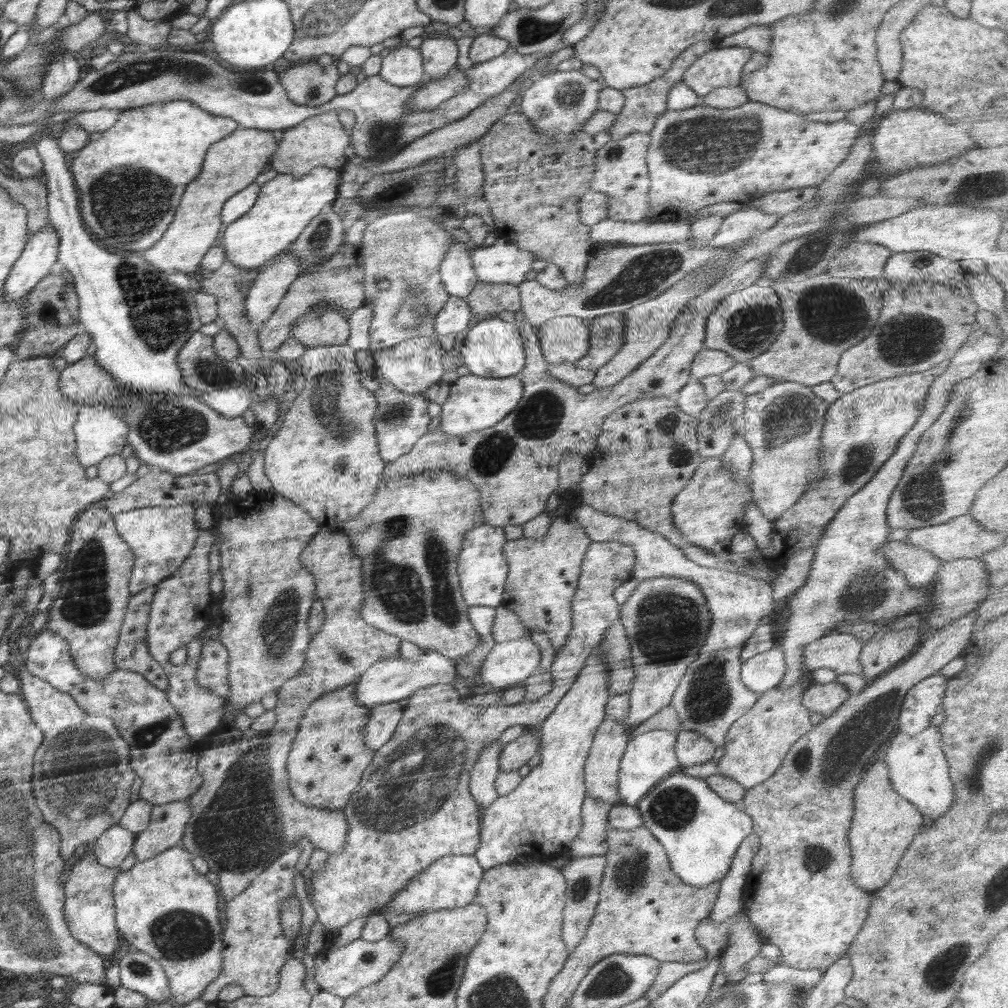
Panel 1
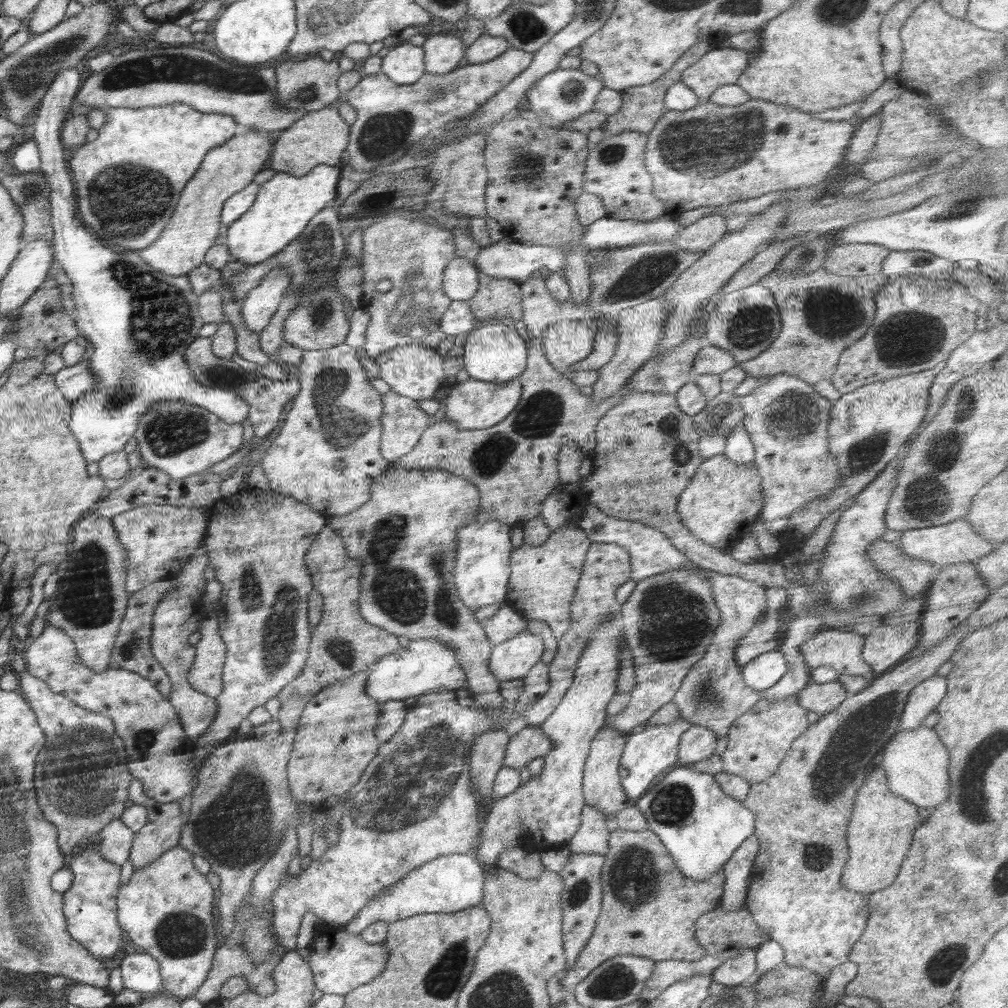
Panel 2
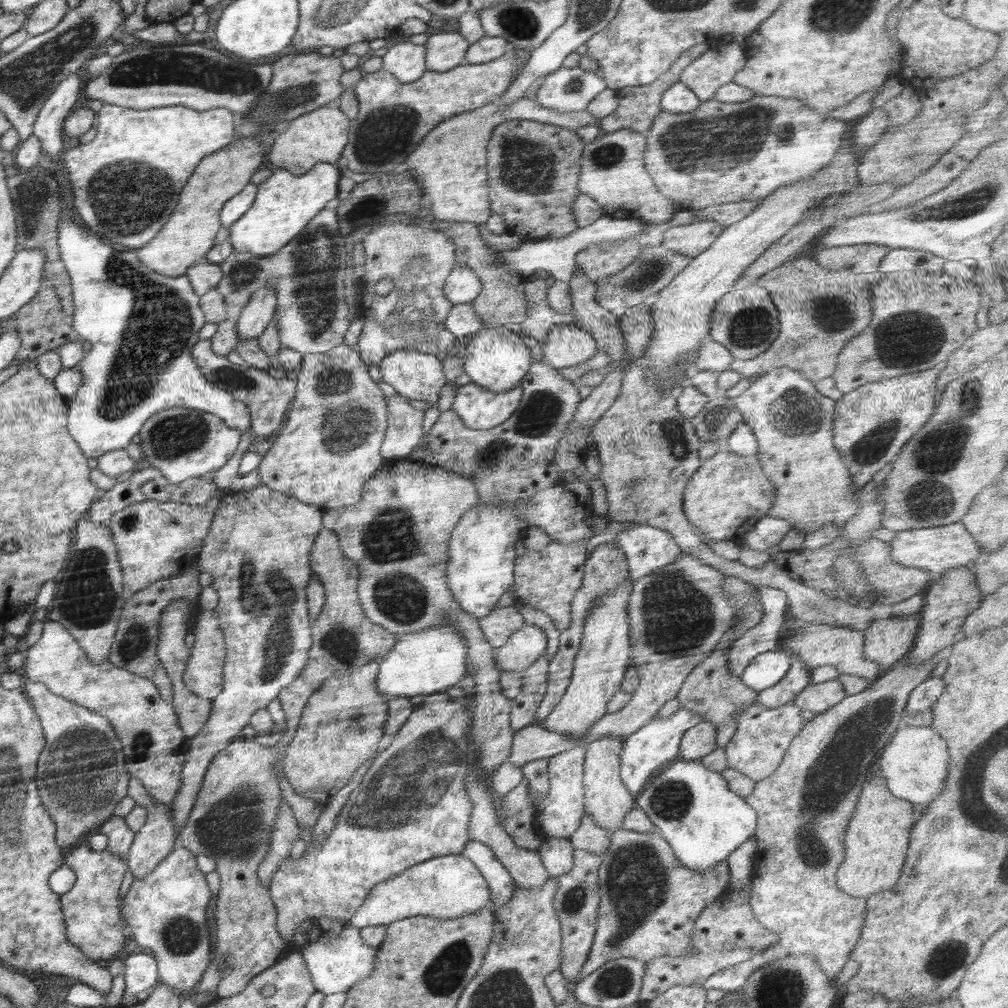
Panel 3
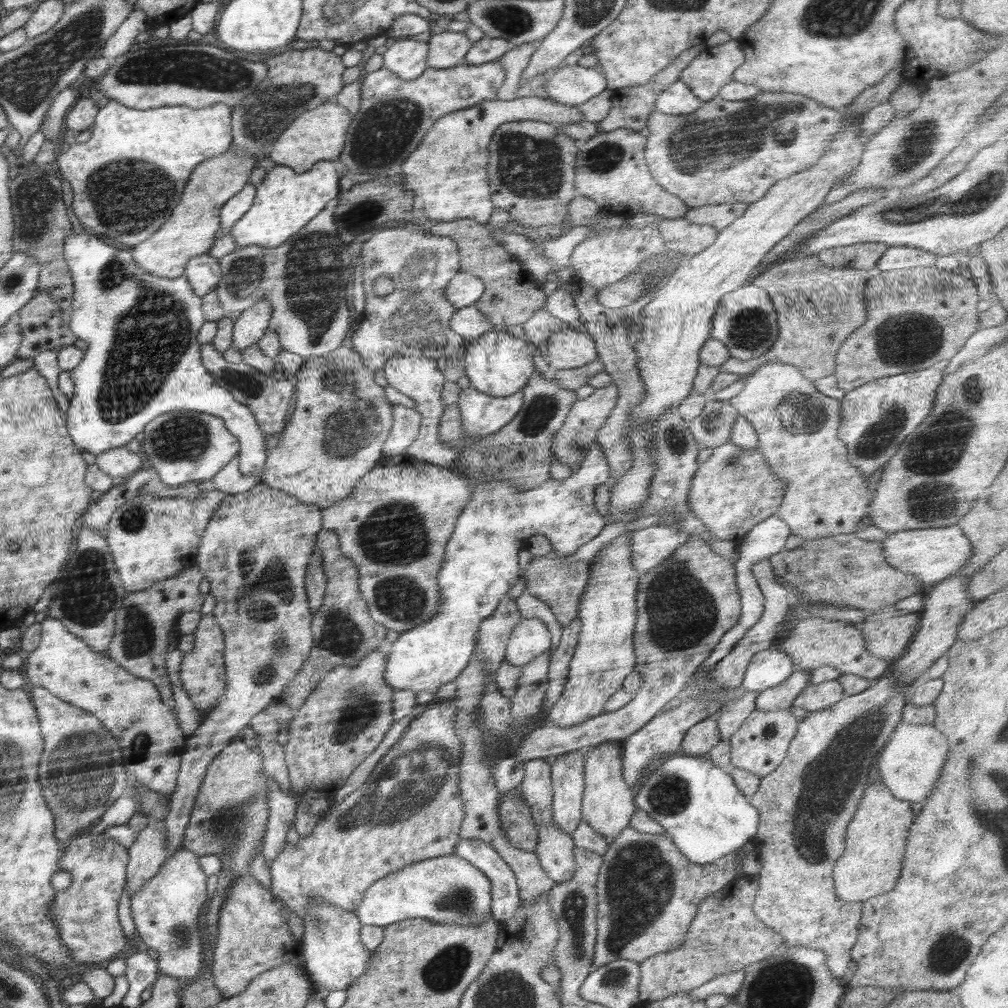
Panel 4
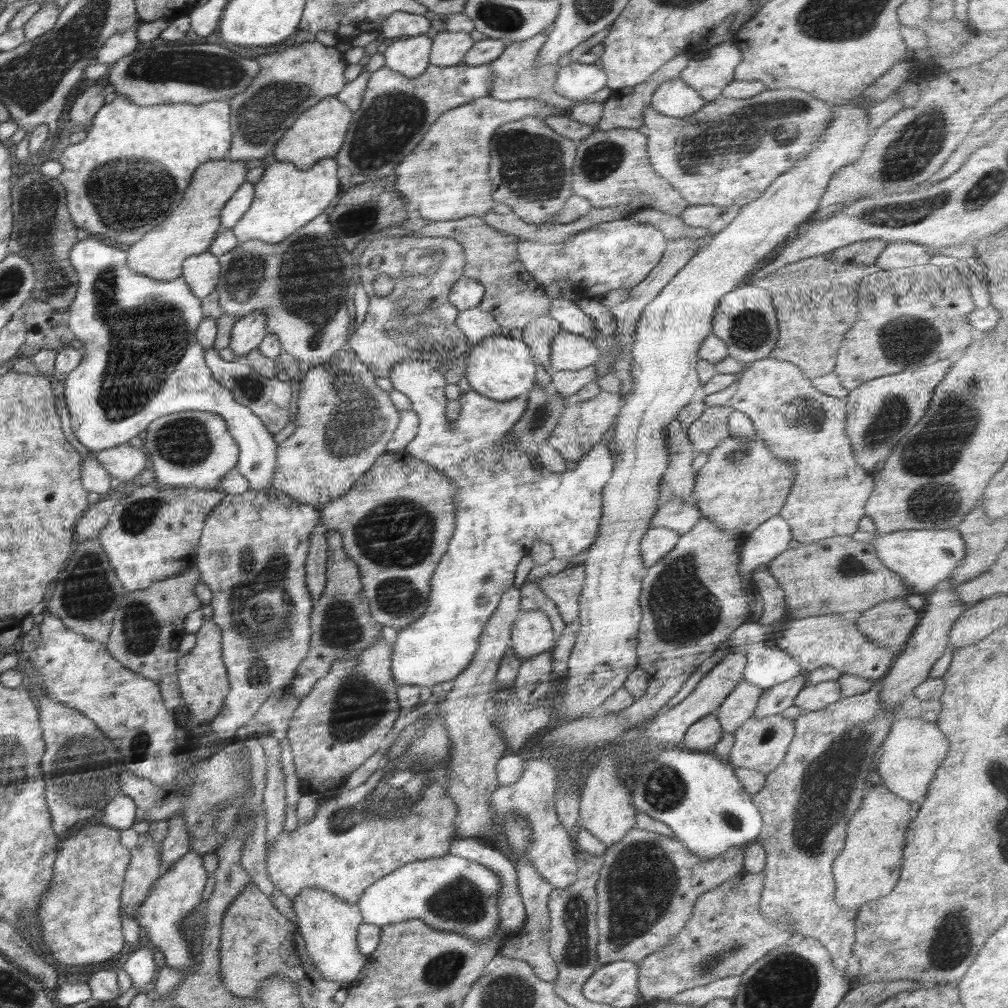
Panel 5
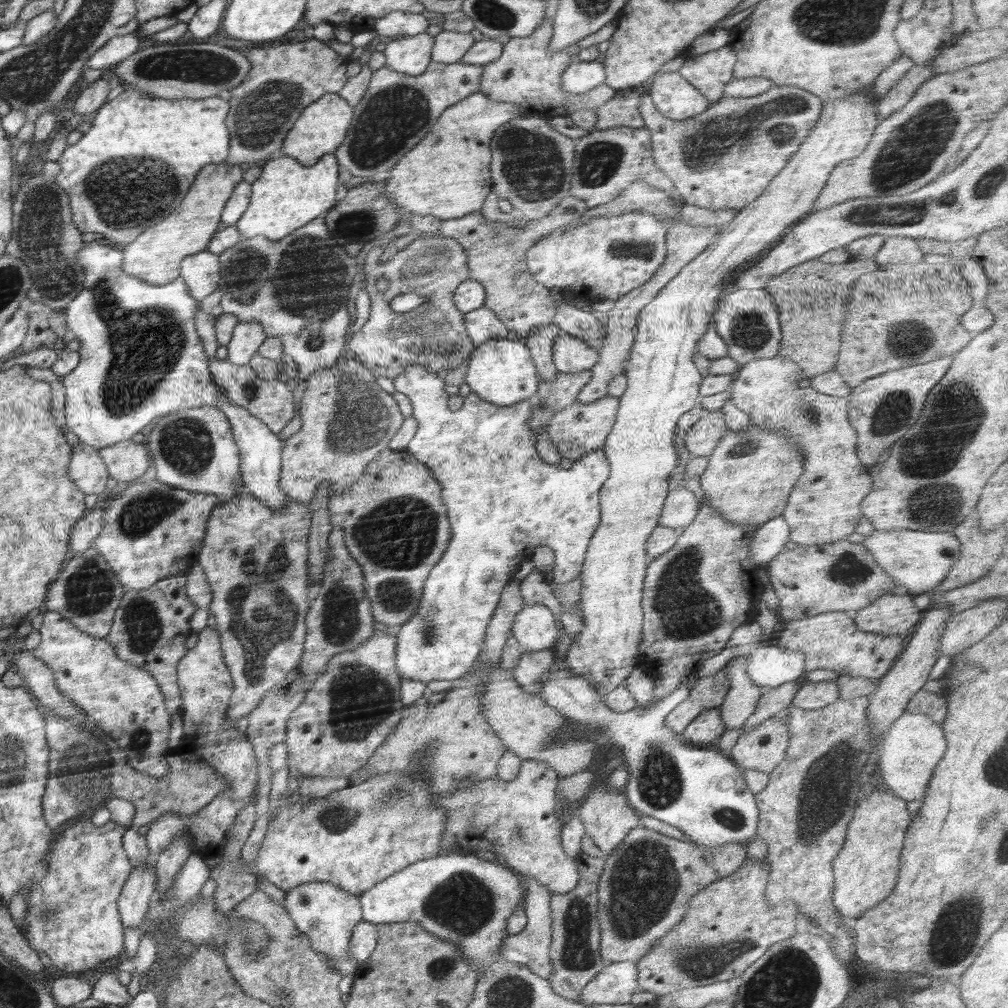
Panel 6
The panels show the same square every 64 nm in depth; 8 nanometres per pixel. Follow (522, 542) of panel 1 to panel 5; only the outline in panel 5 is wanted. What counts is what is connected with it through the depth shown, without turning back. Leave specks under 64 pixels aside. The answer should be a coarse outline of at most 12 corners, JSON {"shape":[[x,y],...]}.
{"shape":[[584,563],[538,580],[566,625],[579,621]]}

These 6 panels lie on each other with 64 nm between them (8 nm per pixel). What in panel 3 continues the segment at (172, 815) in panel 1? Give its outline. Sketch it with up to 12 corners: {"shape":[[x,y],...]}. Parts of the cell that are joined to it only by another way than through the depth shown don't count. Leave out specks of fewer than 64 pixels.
{"shape":[[133,776],[127,795],[148,818],[127,855],[133,878],[177,846],[172,804],[148,796]]}

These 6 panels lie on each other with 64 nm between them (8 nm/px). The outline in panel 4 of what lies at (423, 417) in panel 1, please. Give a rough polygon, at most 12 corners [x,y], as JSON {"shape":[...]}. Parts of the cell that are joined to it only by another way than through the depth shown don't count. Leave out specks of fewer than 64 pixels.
{"shape":[[392,405],[384,456],[404,454],[418,436],[421,414]]}

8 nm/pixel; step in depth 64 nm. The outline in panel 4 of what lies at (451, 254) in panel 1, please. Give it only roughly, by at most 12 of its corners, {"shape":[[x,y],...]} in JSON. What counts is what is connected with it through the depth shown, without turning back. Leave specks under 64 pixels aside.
{"shape":[[460,270],[445,288],[448,302],[459,309],[474,305],[485,285]]}

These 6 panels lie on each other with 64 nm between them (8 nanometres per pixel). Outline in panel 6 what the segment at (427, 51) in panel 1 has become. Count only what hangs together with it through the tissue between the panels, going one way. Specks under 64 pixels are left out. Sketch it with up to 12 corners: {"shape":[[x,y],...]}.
{"shape":[[468,32],[435,36],[431,62],[458,63],[474,43]]}

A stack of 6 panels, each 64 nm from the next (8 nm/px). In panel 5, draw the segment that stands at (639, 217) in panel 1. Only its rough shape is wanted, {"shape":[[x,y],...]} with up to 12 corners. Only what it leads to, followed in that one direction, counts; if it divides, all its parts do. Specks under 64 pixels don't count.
{"shape":[[645,129],[579,142],[573,194],[595,208],[639,196],[679,217],[689,204],[651,167]]}

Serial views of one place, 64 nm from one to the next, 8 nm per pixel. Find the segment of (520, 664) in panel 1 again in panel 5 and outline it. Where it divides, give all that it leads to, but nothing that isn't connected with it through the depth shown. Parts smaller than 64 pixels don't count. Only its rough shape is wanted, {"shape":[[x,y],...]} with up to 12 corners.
{"shape":[[521,610],[511,629],[520,661],[555,646],[540,610]]}

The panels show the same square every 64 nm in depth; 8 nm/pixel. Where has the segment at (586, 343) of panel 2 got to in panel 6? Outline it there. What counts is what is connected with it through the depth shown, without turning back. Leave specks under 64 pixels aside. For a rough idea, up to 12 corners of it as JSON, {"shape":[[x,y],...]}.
{"shape":[[562,333],[553,346],[561,373],[578,374],[598,363],[599,352]]}

